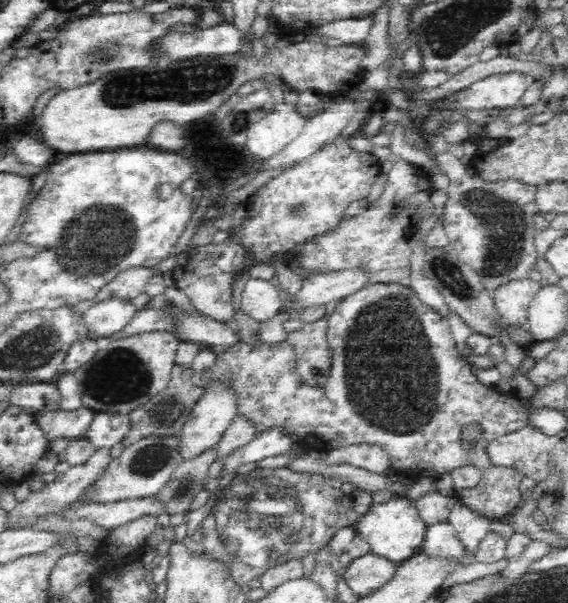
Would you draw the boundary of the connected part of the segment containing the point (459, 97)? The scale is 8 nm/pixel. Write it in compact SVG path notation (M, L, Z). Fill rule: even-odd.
M521 72L494 73L474 81L468 87L448 93L460 109L492 109L518 104L524 91L534 79Z

